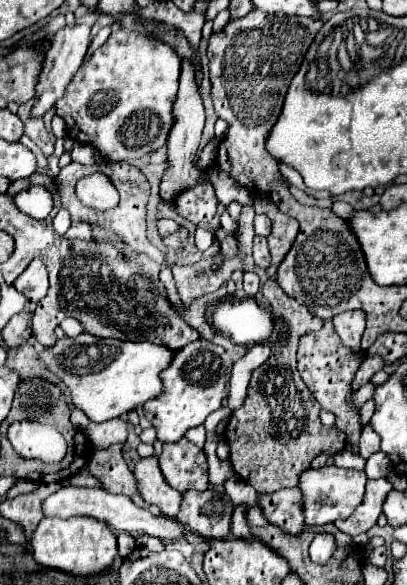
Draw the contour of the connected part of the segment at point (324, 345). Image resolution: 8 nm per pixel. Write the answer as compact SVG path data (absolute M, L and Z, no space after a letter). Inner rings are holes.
M331 320L323 322L323 328L319 332L307 332L299 338L299 352L297 352L297 362L299 362L299 372L307 388L313 392L317 402L325 410L333 410L337 416L337 428L347 434L347 448L357 452L359 436L361 436L361 420L359 420L359 410L349 406L351 398L351 380L359 368L357 354L353 354L347 346L341 344L337 332L333 330Z

